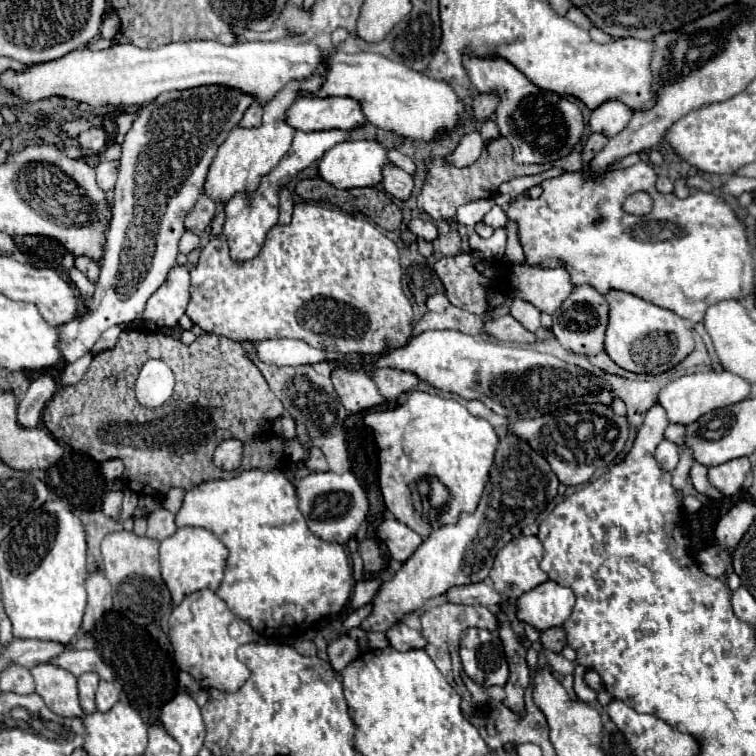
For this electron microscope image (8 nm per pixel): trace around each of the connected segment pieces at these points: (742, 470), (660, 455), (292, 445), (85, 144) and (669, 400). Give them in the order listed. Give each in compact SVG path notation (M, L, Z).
M739 457L733 461L727 461L717 467L709 467L709 481L727 497L741 491L743 479L747 471L751 469L751 463L747 457Z
M663 439L655 449L655 459L663 471L673 471L679 459L679 447L667 439Z
M289 439L289 441L287 441L287 459L293 461L293 463L297 463L297 461L301 461L303 457L305 457L305 447L303 447L299 441Z
M91 129L79 135L79 145L81 149L89 151L101 151L105 147L105 131L103 129Z
M699 371L699 373L689 373L683 377L677 377L675 381L671 381L669 385L665 385L657 397L659 405L665 407L667 417L671 423L691 423L697 421L703 413L709 413L711 409L719 409L719 407L727 407L733 405L737 401L743 401L751 395L751 383L745 381L739 375L733 375L729 371Z

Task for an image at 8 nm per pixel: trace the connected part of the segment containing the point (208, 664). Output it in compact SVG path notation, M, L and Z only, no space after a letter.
M201 589L185 597L169 617L169 639L175 651L175 663L187 671L201 687L237 691L249 677L249 669L237 659L237 647L256 641L259 634L245 621L239 621L243 629L236 629L235 626L229 629L233 619L235 615L211 589Z

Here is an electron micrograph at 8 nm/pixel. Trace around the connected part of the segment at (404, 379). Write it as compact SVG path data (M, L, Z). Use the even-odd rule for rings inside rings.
M391 367L377 369L373 373L373 381L377 383L379 393L383 393L383 397L387 397L389 401L395 401L401 393L411 391L421 383L421 379L415 373L399 371L399 369L391 369Z

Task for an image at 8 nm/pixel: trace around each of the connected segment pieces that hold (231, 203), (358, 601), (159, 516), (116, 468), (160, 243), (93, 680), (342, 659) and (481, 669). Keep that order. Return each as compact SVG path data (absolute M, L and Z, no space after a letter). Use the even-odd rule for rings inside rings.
M331 129L331 131L297 131L293 137L293 147L287 151L287 155L267 173L261 177L261 185L251 191L251 193L237 193L235 197L231 197L225 203L225 227L223 227L223 235L227 237L227 245L229 245L229 255L235 263L245 263L249 259L253 259L265 241L267 231L277 223L277 205L279 205L279 189L285 187L299 171L303 171L305 167L309 167L313 161L317 161L319 157L323 157L325 151L329 151L335 143L347 141L349 131L341 131L341 129Z
M361 581L361 583L357 583L355 589L353 589L353 597L349 601L349 611L355 611L355 609L371 603L377 589L379 589L379 581Z
M163 507L157 509L157 511L153 511L153 513L147 517L147 523L149 523L147 535L149 535L149 537L155 537L155 539L159 539L159 541L163 541L165 537L169 537L169 535L173 535L173 533L177 531L175 515L173 515L171 511L163 509Z
M109 459L103 463L103 475L107 481L115 481L123 475L123 461L121 459Z
M203 85L185 91L161 93L155 101L151 101L141 109L139 117L135 119L133 127L127 131L123 141L123 155L119 159L121 165L113 197L113 217L107 233L105 257L95 287L95 295L91 297L87 311L83 315L75 317L73 321L69 321L59 329L57 349L61 351L61 359L65 365L89 353L105 329L117 323L129 323L137 319L143 313L151 293L155 293L163 285L179 253L177 245L181 235L185 233L183 219L203 193L205 177L217 153L217 147L227 139L227 133L239 123L239 119L243 117L243 113L251 103L255 103L255 97L239 89L221 85Z
M83 673L79 677L79 703L85 715L91 715L97 711L95 707L95 691L99 685L97 673Z
M343 635L327 647L327 653L329 653L331 667L335 671L343 671L347 667L347 663L351 663L359 655L359 643L357 643L357 639Z
M469 627L461 635L459 655L465 673L479 685L505 685L509 679L509 667L503 653L501 639L487 629Z

